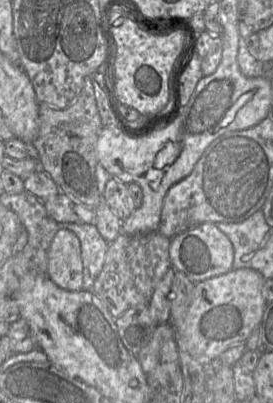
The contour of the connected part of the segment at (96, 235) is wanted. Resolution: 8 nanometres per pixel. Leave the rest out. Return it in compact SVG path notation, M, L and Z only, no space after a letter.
M76 222L62 224L62 228L73 232L80 240L84 290L90 291L95 278L100 274L104 266L109 243L103 238L94 224Z

